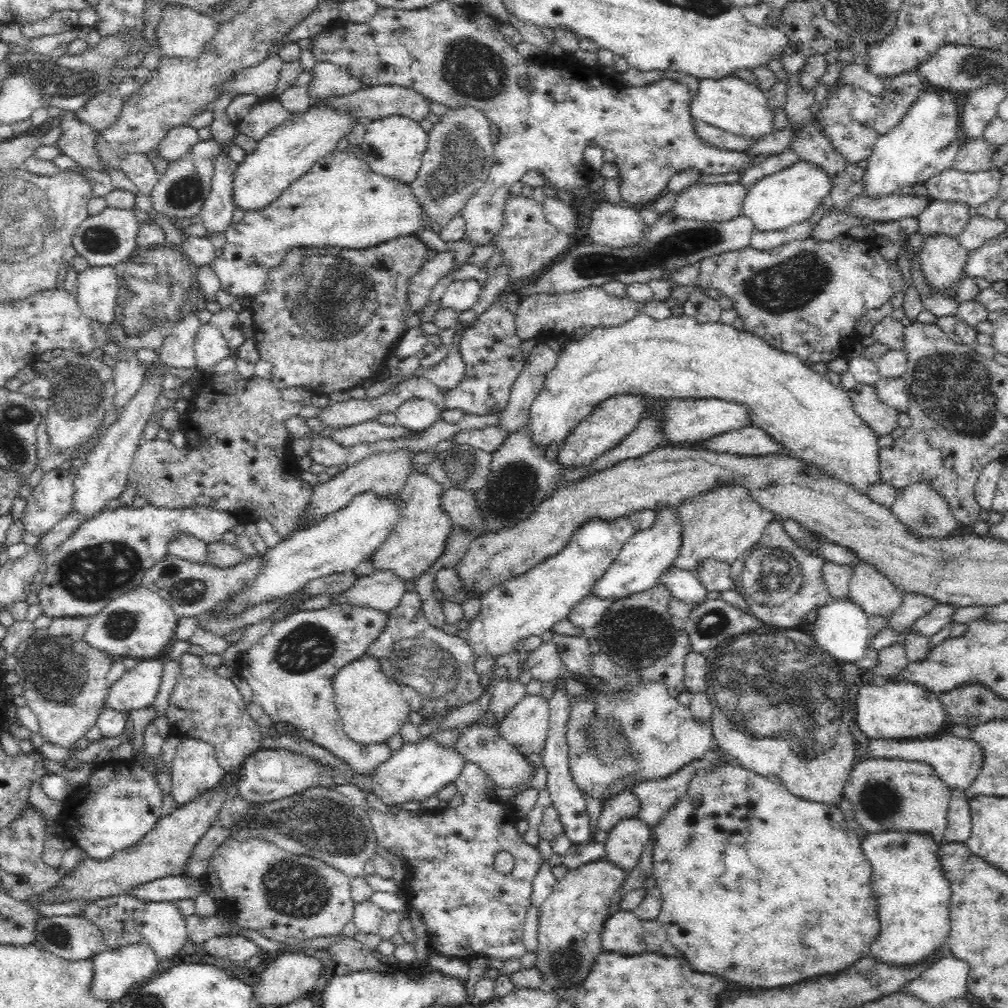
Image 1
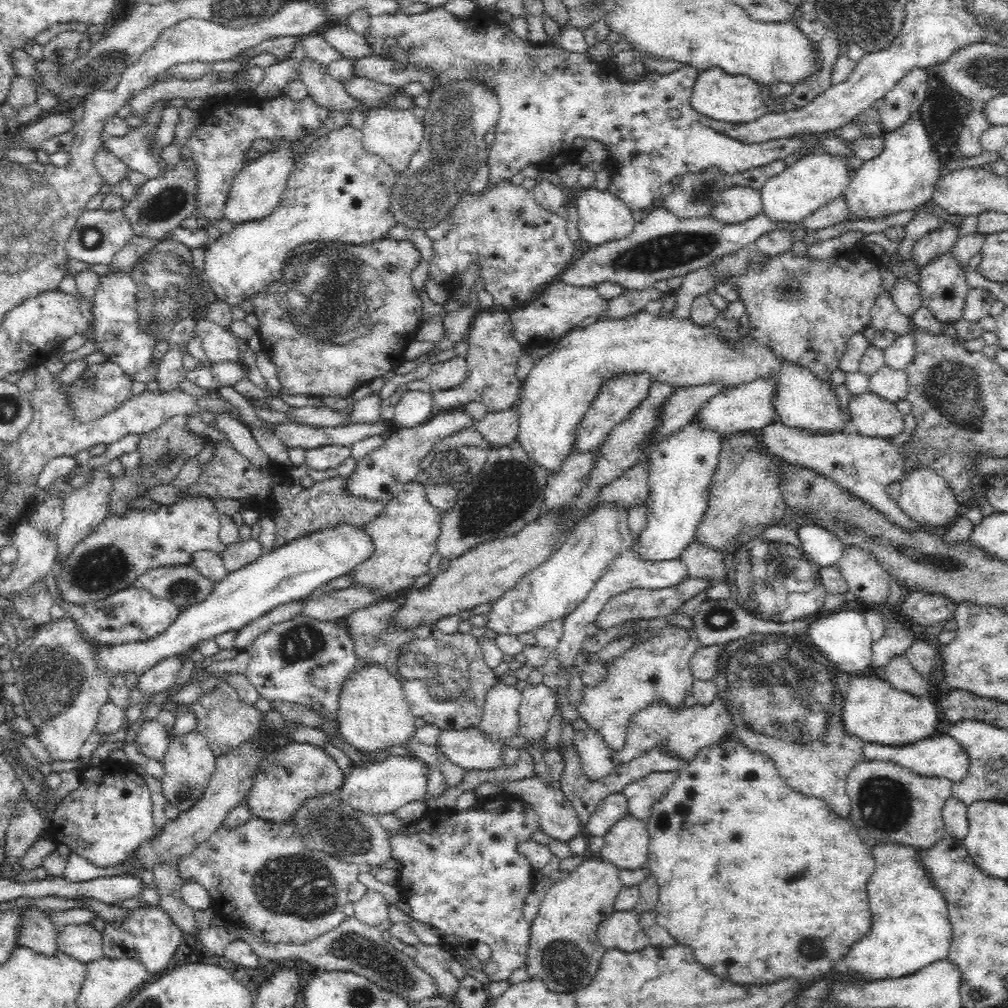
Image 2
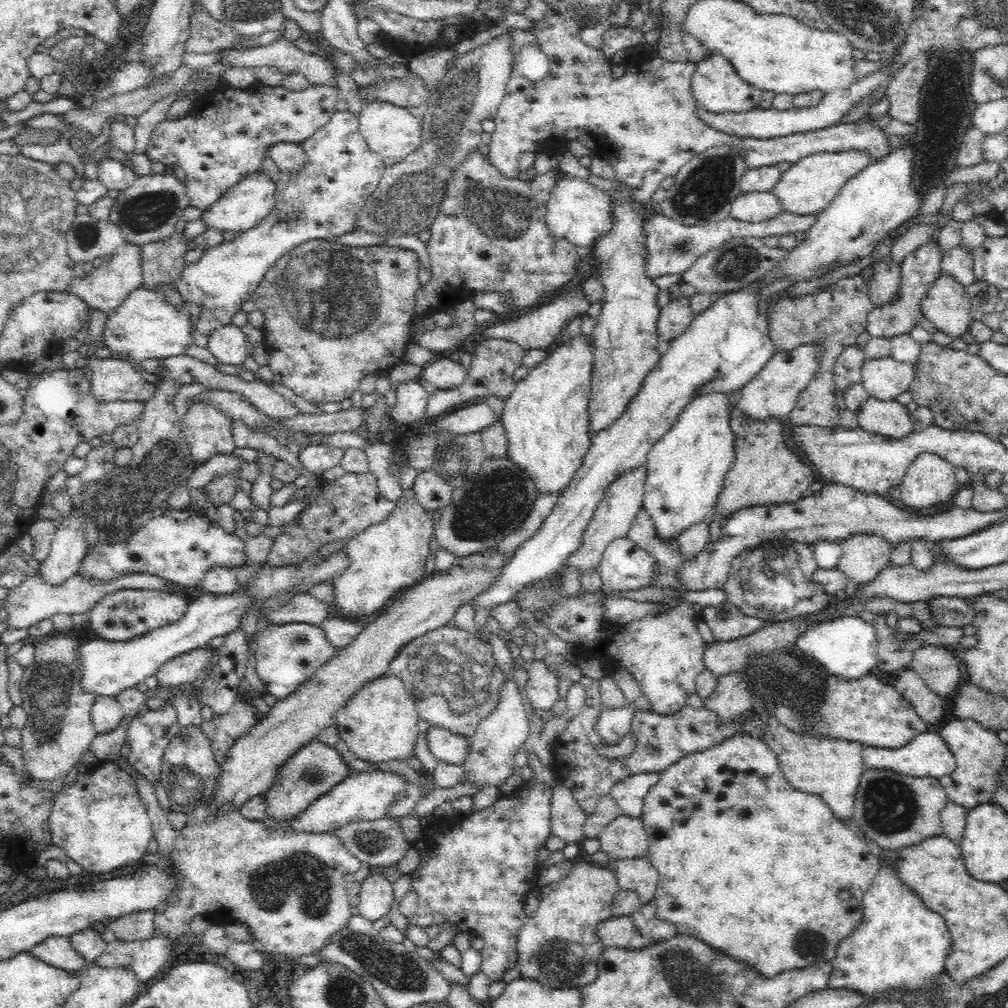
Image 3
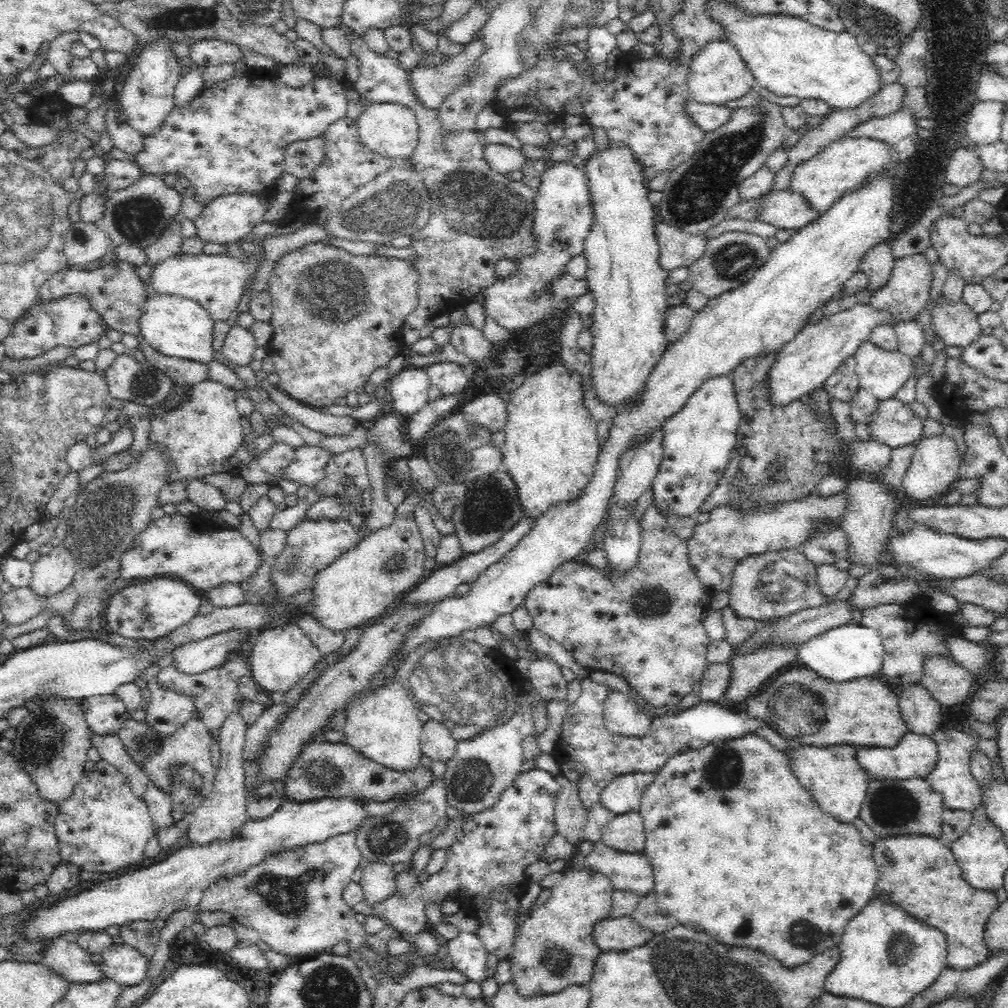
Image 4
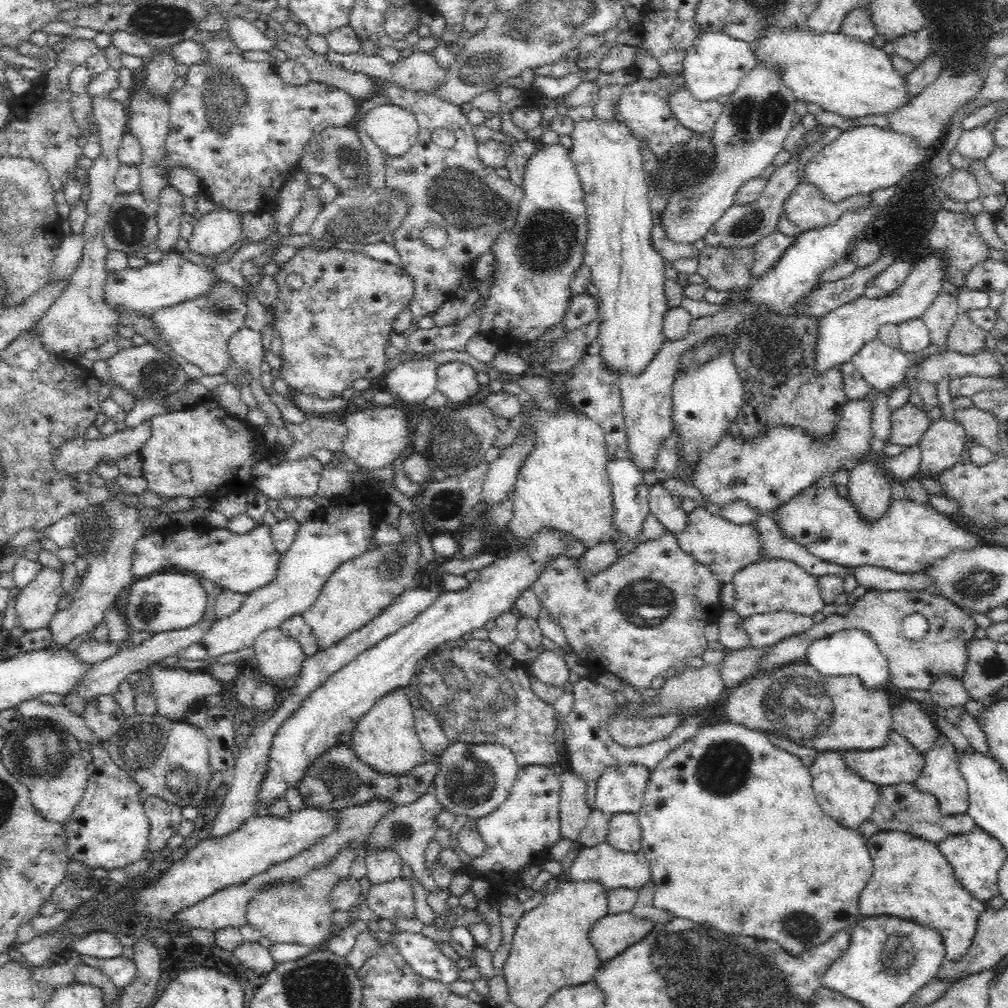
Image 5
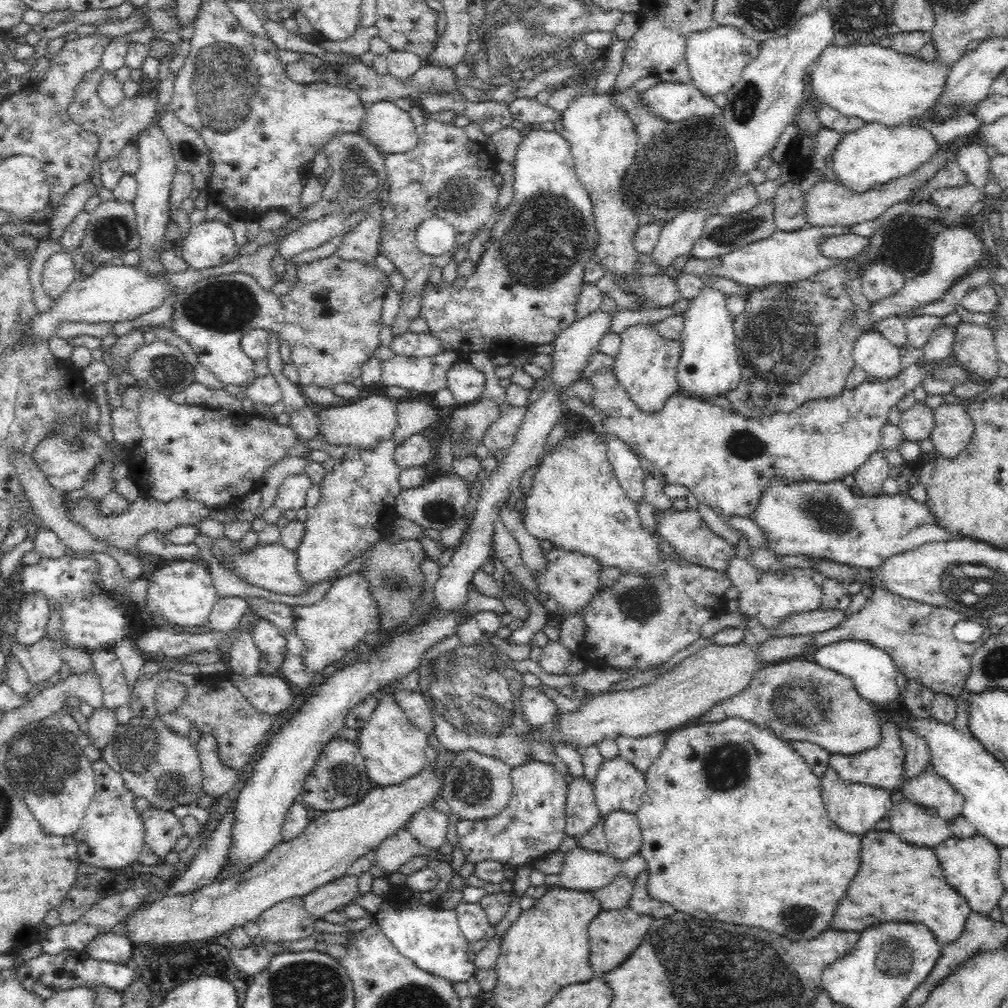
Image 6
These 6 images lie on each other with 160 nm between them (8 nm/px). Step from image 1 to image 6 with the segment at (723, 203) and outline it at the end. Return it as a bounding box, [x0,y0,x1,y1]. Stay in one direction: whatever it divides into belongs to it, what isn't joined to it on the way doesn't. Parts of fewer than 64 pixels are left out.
[804,134,977,227]

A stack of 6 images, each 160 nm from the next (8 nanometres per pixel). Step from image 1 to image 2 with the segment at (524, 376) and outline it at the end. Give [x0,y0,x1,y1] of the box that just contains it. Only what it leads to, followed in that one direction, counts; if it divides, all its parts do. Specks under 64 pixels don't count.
[474,405,517,450]

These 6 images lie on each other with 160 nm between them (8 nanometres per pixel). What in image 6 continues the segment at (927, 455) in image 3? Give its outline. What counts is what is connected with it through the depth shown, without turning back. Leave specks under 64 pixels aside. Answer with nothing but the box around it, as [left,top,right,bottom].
[930,401,974,457]

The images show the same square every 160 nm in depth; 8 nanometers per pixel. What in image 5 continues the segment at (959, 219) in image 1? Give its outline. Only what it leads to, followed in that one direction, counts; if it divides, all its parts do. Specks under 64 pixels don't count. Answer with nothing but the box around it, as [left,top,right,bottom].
[863,261,913,298]

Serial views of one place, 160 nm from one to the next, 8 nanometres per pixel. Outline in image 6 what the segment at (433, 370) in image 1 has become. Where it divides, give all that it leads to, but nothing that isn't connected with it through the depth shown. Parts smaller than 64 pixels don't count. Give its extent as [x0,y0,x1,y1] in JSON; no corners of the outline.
[447,359,484,406]

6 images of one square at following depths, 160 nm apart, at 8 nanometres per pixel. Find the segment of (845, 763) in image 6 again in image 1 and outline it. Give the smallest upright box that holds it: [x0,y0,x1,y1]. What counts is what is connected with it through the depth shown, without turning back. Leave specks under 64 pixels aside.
[870,734,983,791]

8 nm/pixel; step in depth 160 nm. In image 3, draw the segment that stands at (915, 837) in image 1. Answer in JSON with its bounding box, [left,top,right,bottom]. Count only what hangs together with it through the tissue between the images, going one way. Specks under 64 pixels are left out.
[828,860,952,1001]

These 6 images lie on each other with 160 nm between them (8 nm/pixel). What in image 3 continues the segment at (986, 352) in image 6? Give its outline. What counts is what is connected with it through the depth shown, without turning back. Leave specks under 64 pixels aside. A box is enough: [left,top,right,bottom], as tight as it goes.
[922,272,972,340]

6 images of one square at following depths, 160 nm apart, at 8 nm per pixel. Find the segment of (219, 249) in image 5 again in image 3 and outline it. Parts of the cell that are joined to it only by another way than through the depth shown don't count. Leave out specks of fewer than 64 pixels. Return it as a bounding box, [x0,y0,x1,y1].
[200,172,277,232]

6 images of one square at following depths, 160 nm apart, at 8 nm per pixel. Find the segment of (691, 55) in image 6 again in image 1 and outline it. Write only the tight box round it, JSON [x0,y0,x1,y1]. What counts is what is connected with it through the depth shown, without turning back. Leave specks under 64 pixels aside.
[689,75,776,144]

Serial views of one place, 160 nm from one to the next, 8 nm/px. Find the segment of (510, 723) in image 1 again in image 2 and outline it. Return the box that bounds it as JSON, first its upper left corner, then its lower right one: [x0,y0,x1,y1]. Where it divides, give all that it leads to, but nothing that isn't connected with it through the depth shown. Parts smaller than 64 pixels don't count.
[518,684,557,742]

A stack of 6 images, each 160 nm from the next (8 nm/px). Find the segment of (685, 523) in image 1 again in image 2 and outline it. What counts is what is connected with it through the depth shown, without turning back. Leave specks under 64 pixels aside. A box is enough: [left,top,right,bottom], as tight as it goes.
[694,429,789,551]

